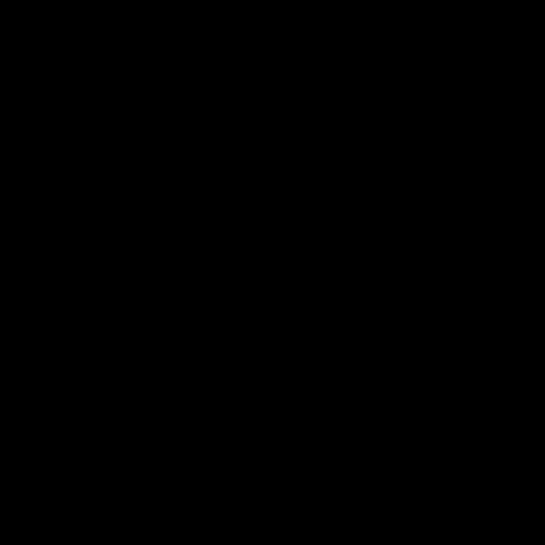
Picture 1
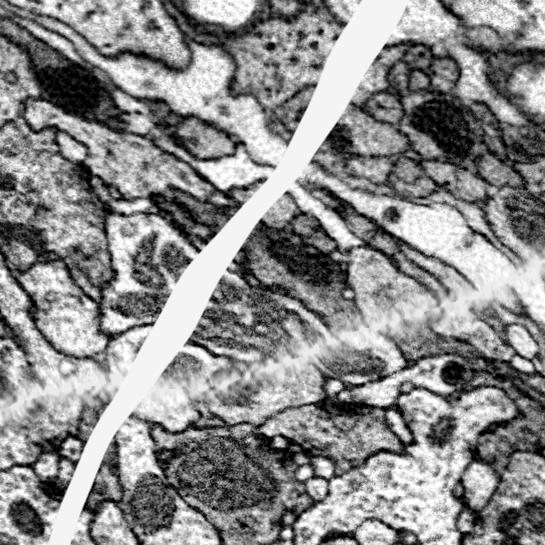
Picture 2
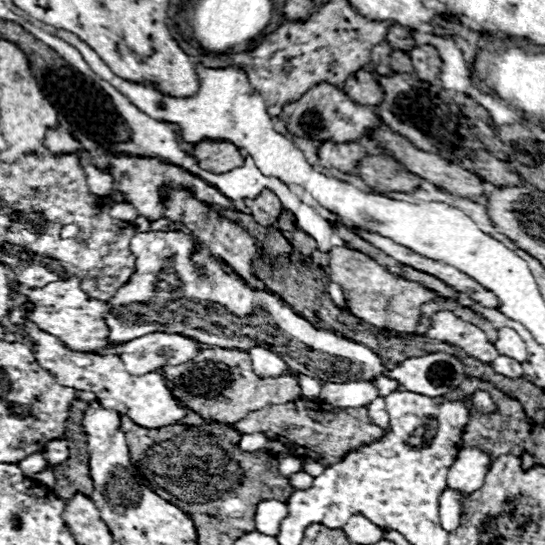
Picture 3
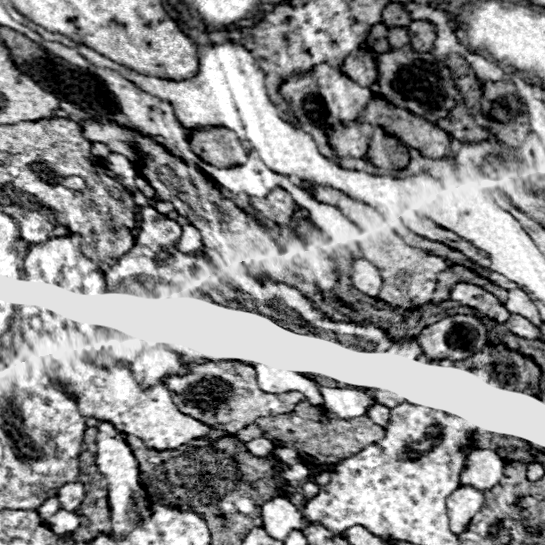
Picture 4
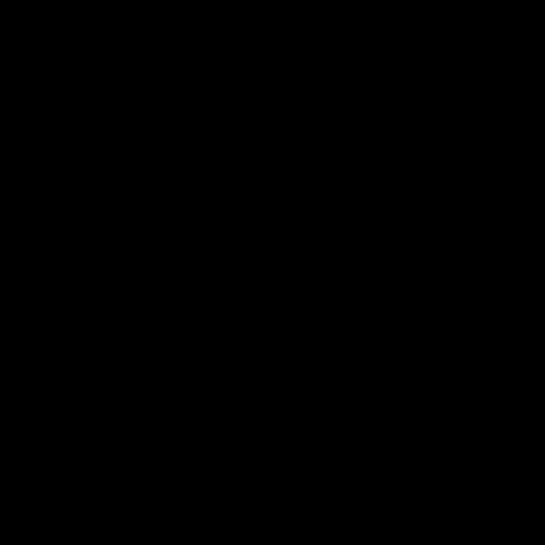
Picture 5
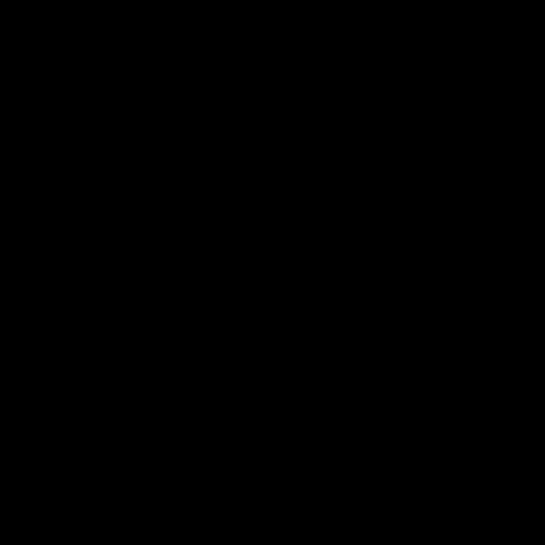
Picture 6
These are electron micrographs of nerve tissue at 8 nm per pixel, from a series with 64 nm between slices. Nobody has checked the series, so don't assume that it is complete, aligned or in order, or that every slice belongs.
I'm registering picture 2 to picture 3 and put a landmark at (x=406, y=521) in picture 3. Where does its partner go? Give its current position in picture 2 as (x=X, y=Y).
(x=419, y=523)

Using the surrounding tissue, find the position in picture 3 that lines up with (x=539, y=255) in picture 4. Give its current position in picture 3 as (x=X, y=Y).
(x=537, y=295)

